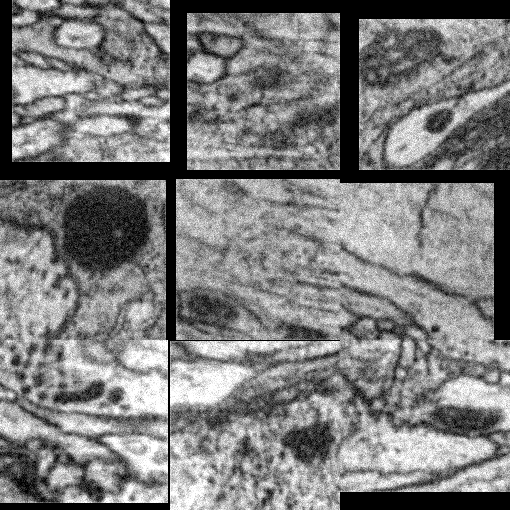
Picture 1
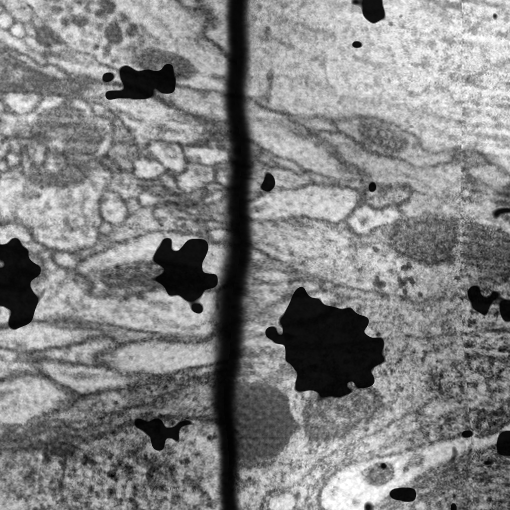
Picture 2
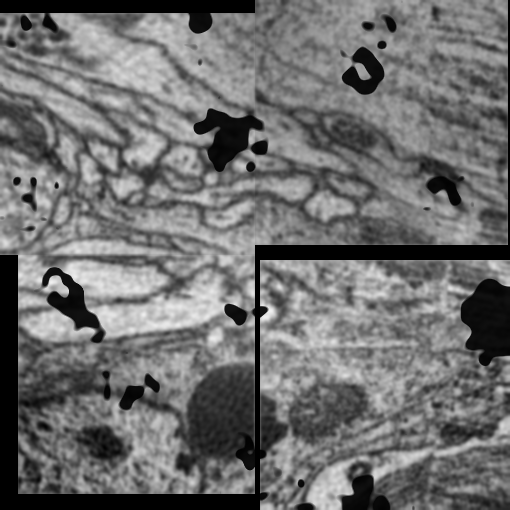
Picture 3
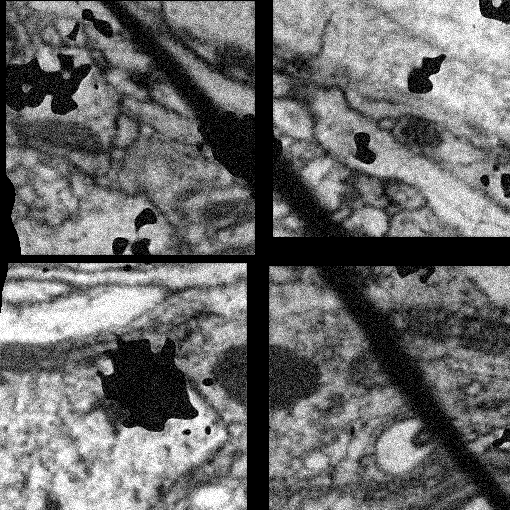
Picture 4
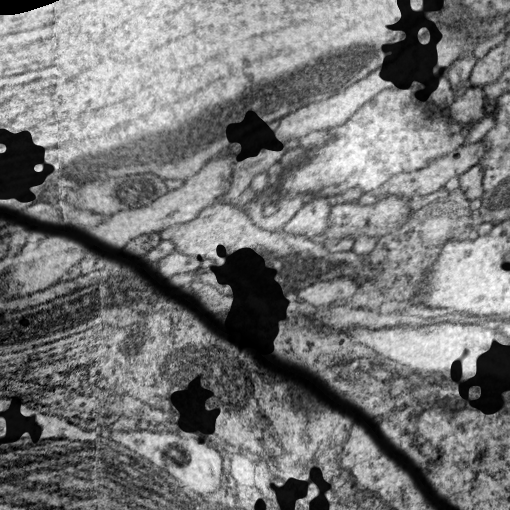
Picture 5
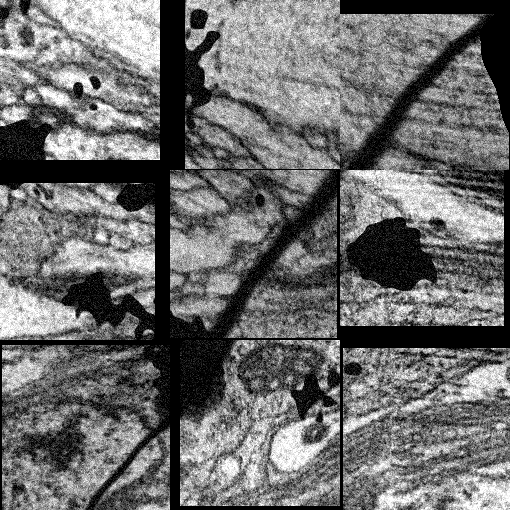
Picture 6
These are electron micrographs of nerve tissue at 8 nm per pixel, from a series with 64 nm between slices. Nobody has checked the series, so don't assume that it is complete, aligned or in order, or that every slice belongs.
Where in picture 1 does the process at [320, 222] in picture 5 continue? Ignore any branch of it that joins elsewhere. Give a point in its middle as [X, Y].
[73, 35]

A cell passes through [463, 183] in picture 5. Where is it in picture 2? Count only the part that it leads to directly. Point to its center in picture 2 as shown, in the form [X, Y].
[114, 209]

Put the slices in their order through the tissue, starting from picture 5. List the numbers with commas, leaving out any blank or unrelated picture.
5, 4, 6, 1, 3, 2

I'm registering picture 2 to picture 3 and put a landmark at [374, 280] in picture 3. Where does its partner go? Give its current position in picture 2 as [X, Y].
[399, 267]

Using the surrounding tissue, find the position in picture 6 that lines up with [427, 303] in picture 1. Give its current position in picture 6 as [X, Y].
[237, 122]

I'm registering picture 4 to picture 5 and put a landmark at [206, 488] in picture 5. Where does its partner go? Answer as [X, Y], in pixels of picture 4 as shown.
[394, 463]

